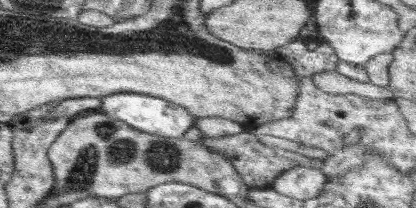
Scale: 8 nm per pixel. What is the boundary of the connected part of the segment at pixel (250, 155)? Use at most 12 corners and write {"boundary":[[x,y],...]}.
{"boundary":[[251,130],[201,140],[249,188],[322,161],[263,145]]}

